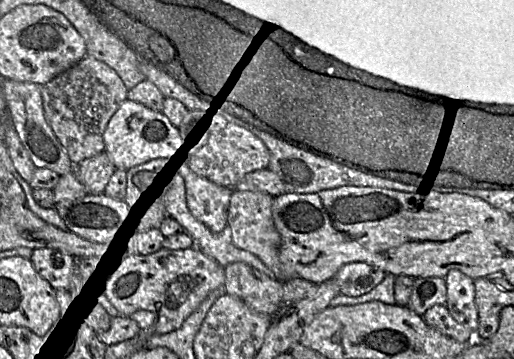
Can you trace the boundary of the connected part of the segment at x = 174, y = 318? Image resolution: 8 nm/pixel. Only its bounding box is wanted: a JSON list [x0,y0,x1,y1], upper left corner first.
[111,248,225,334]

